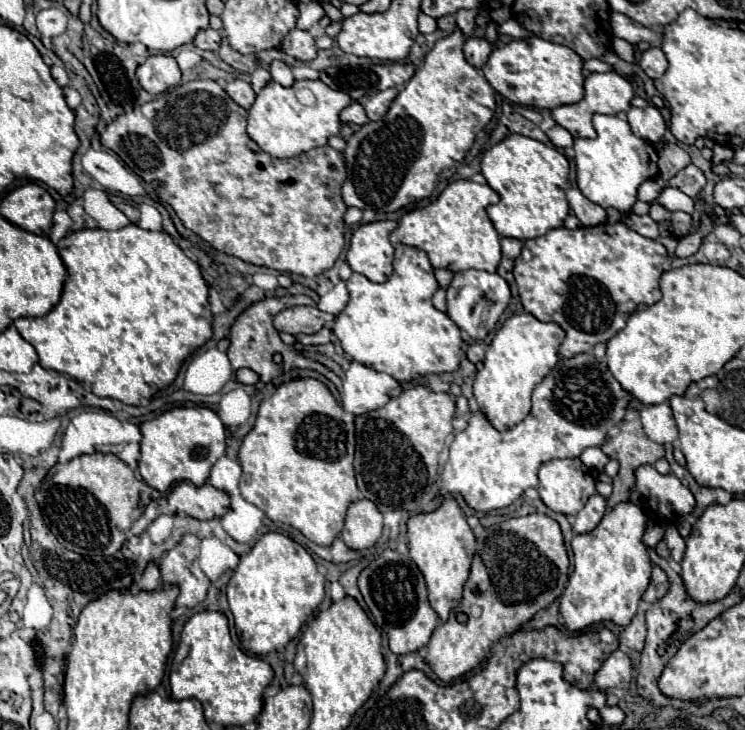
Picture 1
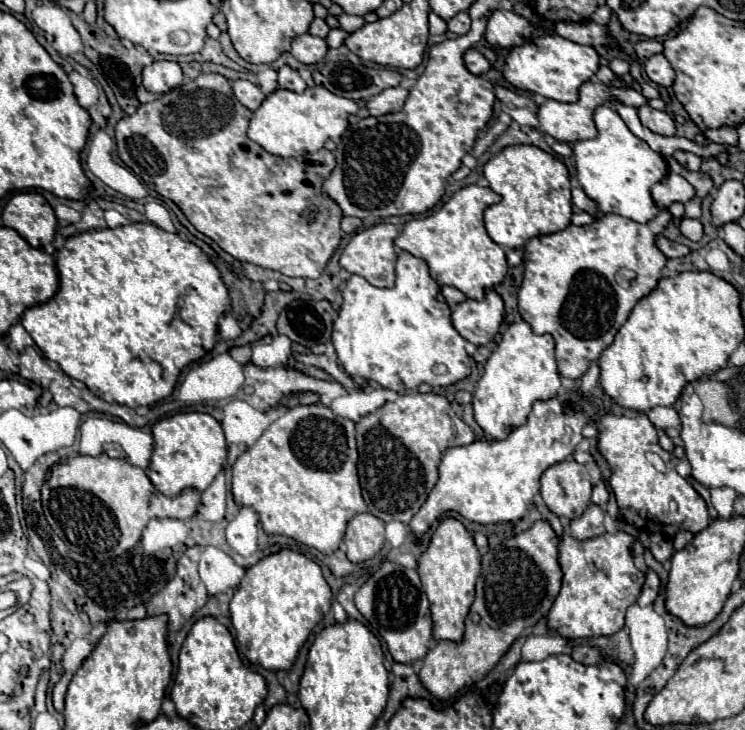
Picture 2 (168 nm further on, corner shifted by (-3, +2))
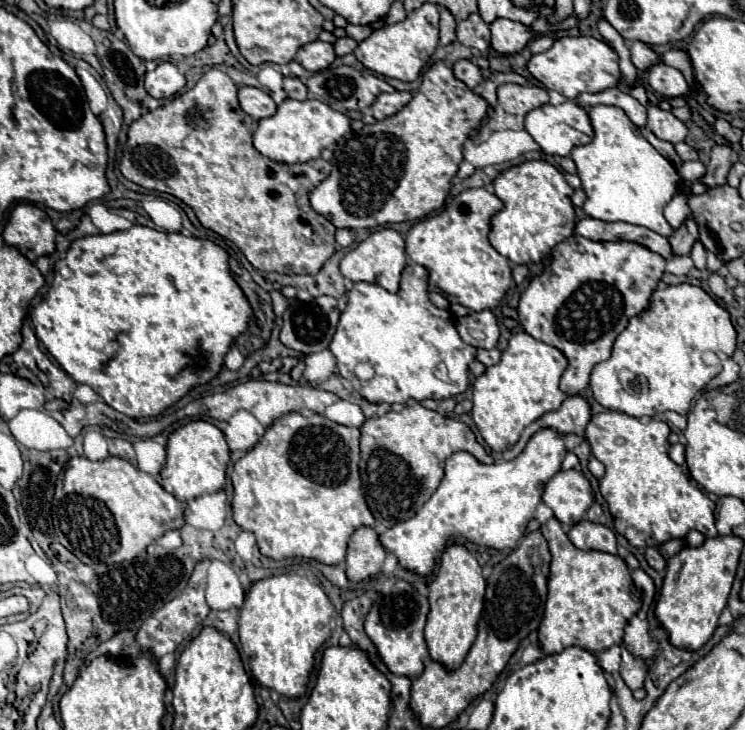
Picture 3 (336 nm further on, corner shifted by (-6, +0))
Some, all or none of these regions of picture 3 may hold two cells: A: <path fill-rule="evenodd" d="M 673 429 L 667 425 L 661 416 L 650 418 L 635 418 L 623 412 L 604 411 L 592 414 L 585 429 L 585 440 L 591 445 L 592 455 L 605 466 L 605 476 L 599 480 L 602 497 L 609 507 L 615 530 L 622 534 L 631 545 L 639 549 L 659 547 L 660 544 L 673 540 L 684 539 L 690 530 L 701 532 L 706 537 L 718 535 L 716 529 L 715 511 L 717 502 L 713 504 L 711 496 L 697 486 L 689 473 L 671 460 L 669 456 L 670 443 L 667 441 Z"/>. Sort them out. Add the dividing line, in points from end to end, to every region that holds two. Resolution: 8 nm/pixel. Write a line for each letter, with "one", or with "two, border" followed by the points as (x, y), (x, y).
A: one

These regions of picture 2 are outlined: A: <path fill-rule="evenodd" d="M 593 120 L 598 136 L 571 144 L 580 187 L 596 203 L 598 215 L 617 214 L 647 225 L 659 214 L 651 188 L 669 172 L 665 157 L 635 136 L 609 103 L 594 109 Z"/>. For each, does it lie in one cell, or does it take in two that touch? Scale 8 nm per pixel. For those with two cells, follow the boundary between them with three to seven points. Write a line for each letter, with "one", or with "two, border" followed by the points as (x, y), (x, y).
A: one

